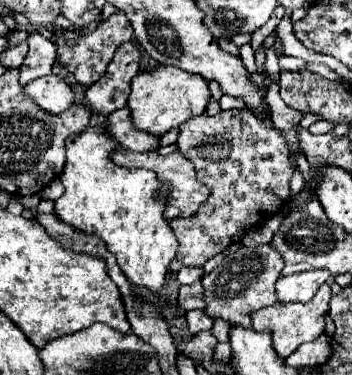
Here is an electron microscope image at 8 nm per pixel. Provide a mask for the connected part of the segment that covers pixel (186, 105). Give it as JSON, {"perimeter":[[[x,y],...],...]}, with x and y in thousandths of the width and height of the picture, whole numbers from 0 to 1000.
{"perimeter":[[[446,173],[429,189],[406,189],[378,211],[361,285],[372,291],[372,312],[389,344],[457,365],[480,344],[526,328],[531,317],[577,307],[594,264],[594,227],[582,221],[582,211],[571,211],[571,200],[548,200],[480,173]]]}

